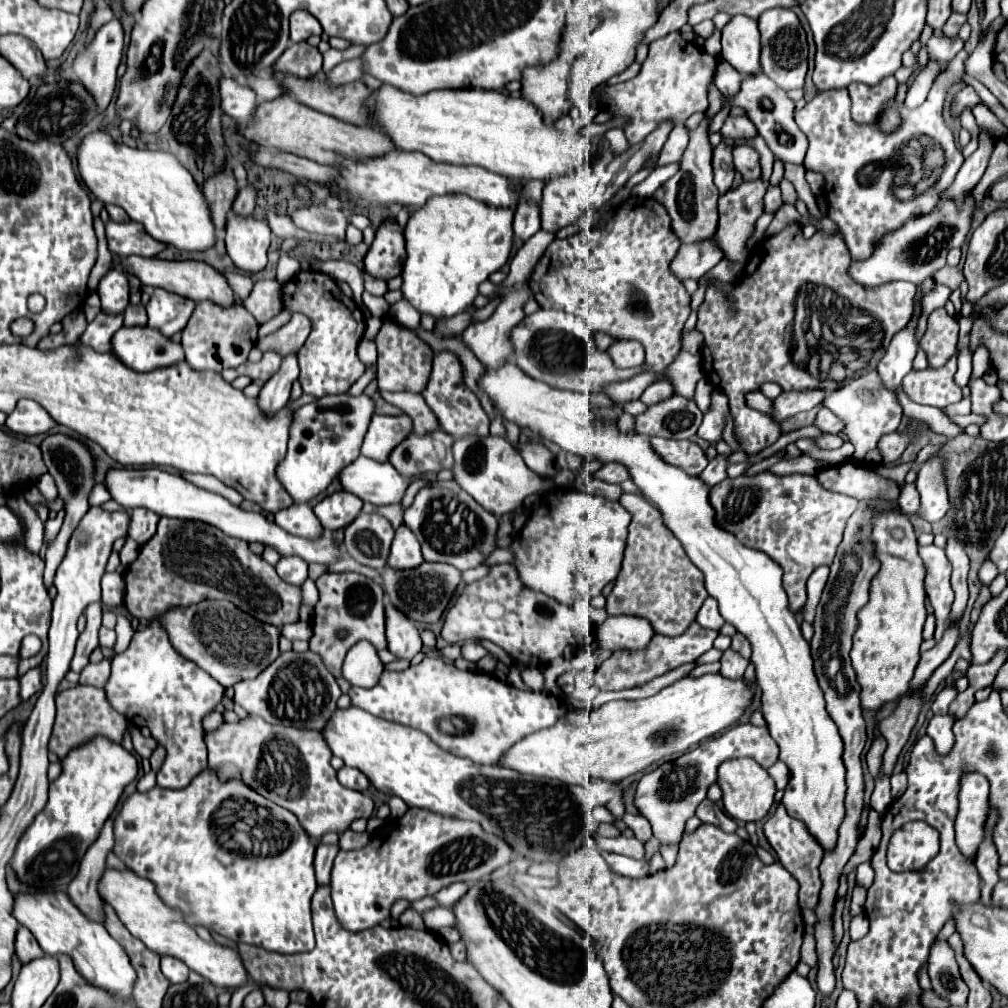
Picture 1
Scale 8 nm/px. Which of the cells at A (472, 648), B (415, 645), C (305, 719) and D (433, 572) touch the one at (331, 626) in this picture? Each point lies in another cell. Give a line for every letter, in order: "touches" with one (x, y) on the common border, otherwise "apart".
A: apart
B: touches (384, 625)
C: touches (323, 663)
D: touches (382, 587)

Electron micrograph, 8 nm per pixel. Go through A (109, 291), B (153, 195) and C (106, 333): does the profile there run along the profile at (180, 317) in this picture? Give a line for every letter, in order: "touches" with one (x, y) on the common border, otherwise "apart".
A: apart
B: apart
C: apart

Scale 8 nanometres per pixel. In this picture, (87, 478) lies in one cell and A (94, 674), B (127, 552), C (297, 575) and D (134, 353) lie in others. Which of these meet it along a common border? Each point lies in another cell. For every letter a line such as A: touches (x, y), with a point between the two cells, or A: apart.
A: apart
B: apart
C: apart
D: apart

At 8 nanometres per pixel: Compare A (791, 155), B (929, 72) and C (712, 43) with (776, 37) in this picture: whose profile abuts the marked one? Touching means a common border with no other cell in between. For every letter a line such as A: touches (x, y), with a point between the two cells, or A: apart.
A: touches (773, 81)
B: apart
C: apart

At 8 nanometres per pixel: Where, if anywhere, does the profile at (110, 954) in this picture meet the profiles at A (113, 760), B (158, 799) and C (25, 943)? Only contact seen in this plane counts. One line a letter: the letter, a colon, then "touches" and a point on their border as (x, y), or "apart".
A: touches (47, 891)
B: apart
C: touches (33, 937)

